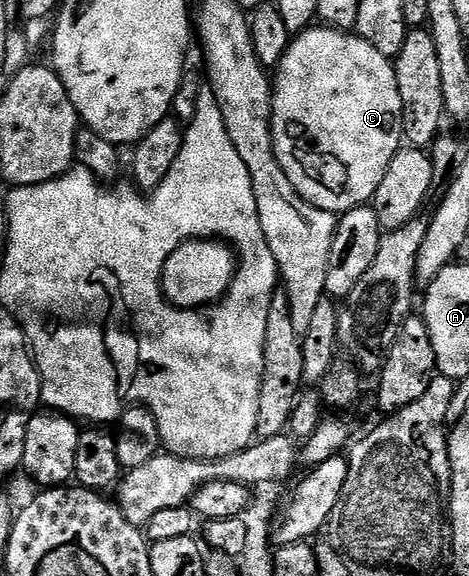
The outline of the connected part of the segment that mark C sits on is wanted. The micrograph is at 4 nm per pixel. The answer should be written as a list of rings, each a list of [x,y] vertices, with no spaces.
[[[311,26],[297,33],[291,39],[290,47],[286,49],[285,54],[282,55],[282,61],[278,64],[276,75],[272,80],[274,157],[280,162],[284,174],[288,174],[288,182],[292,182],[292,186],[308,203],[325,212],[341,214],[353,208],[369,205],[373,201],[376,190],[380,190],[380,182],[384,182],[384,174],[388,174],[388,166],[394,155],[399,152],[400,145],[404,140],[402,99],[400,98],[400,90],[396,82],[391,57],[380,54],[380,50],[376,50],[367,40],[363,40],[357,34],[329,26]]]

